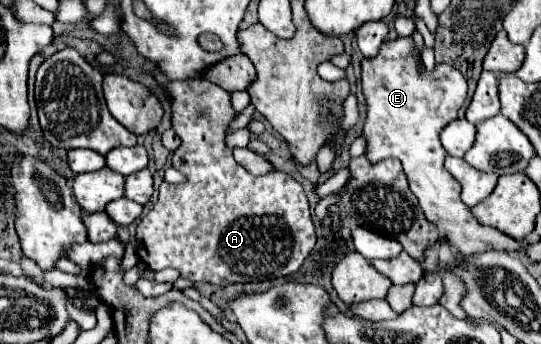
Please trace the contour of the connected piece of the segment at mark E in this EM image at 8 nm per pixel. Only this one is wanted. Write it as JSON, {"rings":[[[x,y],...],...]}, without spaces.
{"rings":[[[398,37],[382,43],[380,53],[374,59],[362,61],[362,91],[368,105],[362,129],[362,135],[368,139],[366,157],[372,163],[382,161],[384,157],[398,157],[402,161],[412,193],[418,197],[426,219],[436,225],[440,235],[438,241],[424,251],[424,259],[418,259],[418,263],[424,273],[440,273],[444,287],[440,305],[454,317],[466,319],[466,313],[460,307],[460,301],[466,295],[466,283],[462,283],[462,277],[450,267],[440,267],[438,249],[442,241],[452,245],[462,257],[490,251],[490,247],[498,247],[506,253],[520,253],[524,249],[520,241],[514,241],[498,229],[480,225],[478,219],[474,219],[470,207],[466,207],[460,199],[458,181],[444,167],[446,151],[440,143],[440,131],[456,119],[462,103],[466,101],[466,77],[444,63],[438,63],[432,71],[428,71],[422,67],[422,59],[418,57],[412,37]]]}

